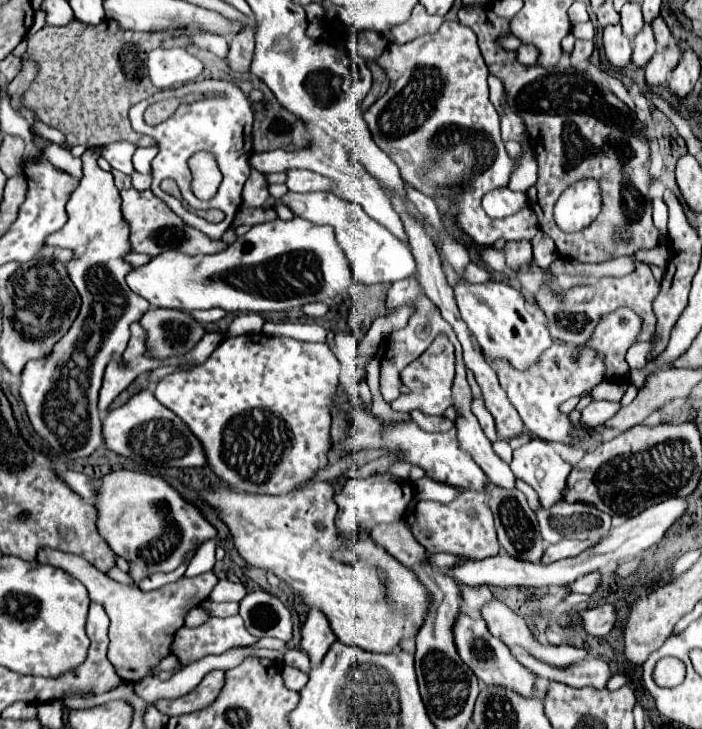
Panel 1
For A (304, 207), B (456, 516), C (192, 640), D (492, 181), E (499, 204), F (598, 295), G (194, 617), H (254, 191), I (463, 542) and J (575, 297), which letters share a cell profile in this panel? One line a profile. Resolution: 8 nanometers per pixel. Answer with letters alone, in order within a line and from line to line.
A
B I
C
D
E
F J
G
H

